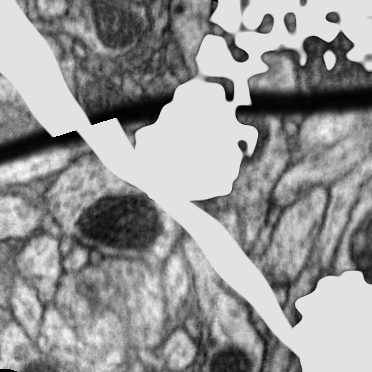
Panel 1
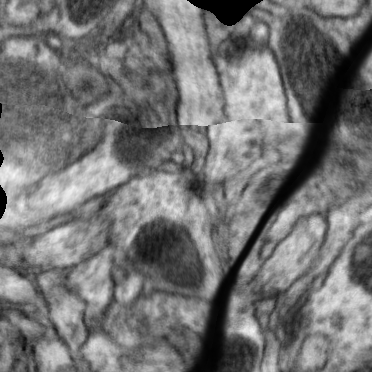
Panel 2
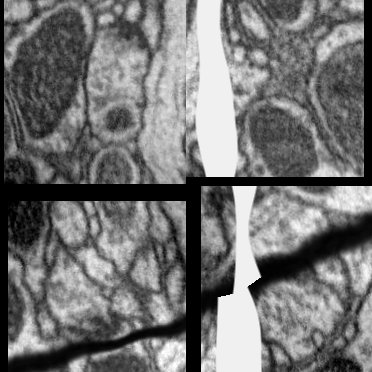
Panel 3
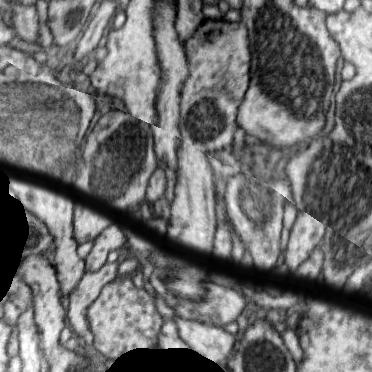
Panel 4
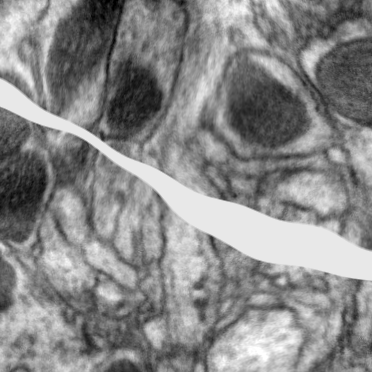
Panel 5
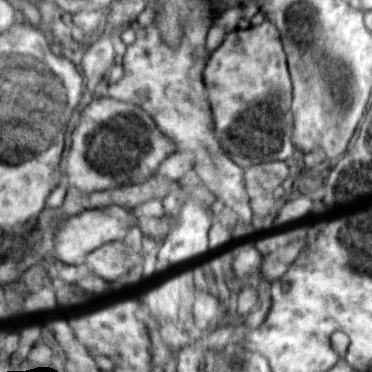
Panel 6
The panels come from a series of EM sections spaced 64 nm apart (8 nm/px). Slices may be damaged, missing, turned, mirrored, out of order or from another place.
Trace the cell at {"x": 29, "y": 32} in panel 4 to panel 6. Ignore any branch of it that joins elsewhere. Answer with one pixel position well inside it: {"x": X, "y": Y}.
{"x": 61, "y": 32}

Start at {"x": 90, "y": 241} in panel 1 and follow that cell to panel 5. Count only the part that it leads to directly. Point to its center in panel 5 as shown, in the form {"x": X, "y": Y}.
{"x": 240, "y": 260}

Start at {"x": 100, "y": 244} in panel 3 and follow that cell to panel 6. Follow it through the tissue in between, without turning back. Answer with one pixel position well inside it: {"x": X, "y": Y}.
{"x": 261, "y": 180}

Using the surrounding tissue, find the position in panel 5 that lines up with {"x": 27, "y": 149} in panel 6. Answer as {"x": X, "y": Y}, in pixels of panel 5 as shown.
{"x": 365, "y": 116}

